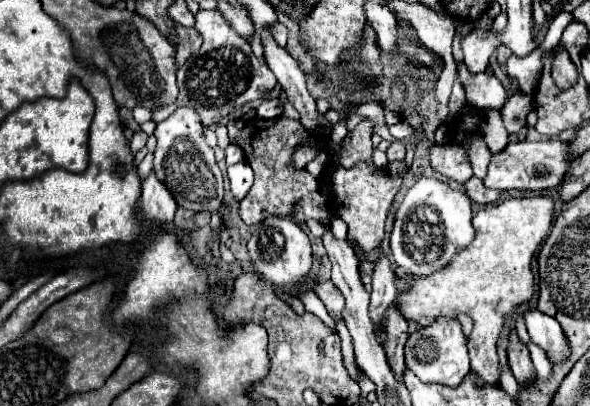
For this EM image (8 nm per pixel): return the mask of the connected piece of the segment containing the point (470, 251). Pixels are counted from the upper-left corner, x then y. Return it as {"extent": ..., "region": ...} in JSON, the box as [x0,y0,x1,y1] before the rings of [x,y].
{"extent":[398,196,554,384],"region":[[[550,196],[510,198],[502,204],[478,210],[472,220],[476,228],[474,242],[460,250],[442,272],[414,278],[412,288],[398,296],[400,312],[422,326],[430,326],[430,322],[440,316],[458,318],[458,314],[468,314],[474,320],[474,330],[468,338],[472,370],[480,376],[482,384],[496,384],[500,376],[496,342],[504,318],[534,296],[532,258],[546,242],[544,238],[548,238],[552,222],[554,200]]]}

